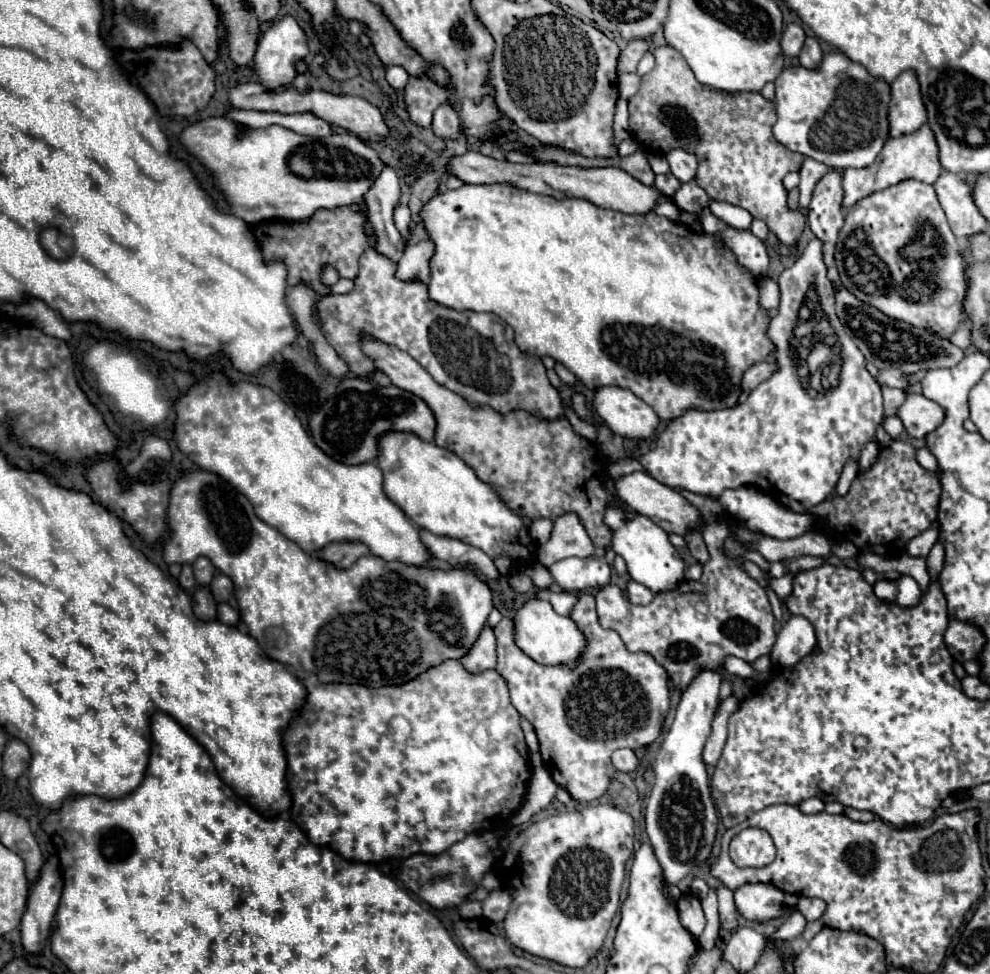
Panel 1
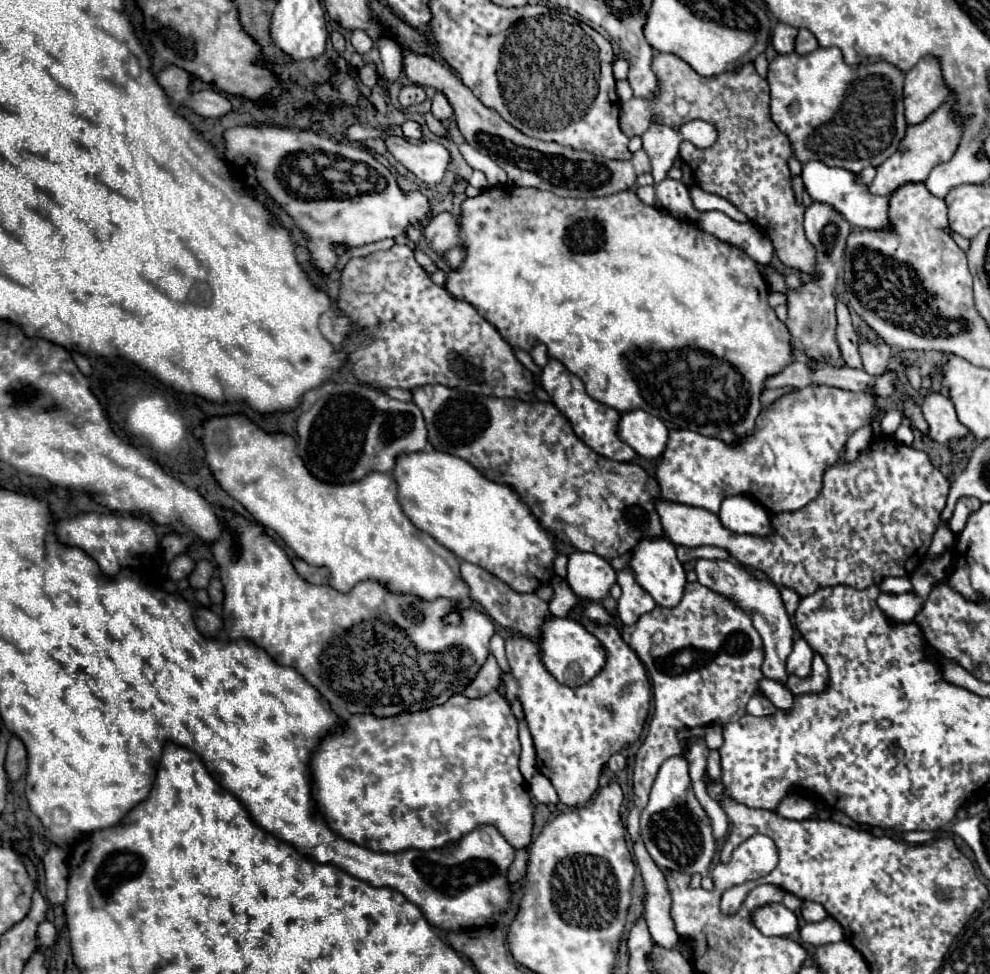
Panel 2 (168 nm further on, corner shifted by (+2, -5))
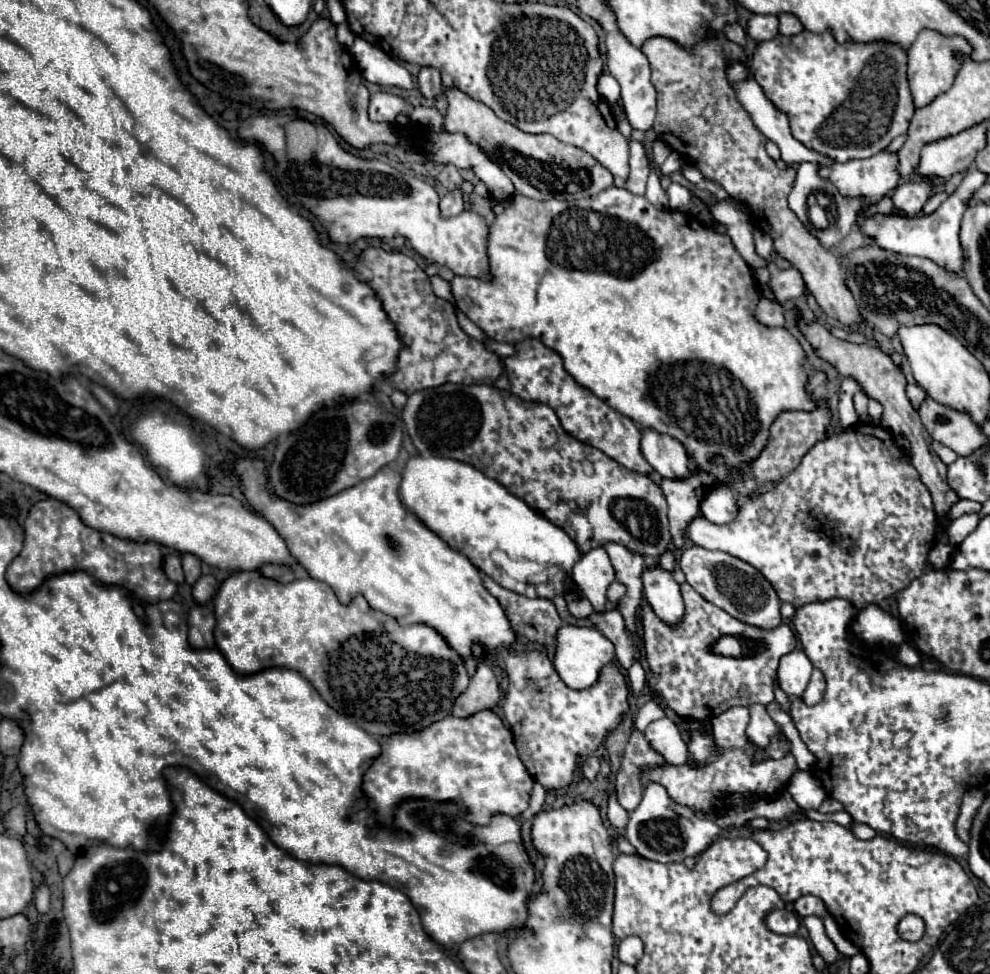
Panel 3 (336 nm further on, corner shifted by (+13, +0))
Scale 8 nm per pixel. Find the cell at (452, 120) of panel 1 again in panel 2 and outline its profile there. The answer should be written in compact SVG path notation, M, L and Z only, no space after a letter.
M437 93L437 95L435 95L435 99L433 99L431 113L433 113L439 121L447 121L447 119L451 119L451 115L453 115L453 107L451 107L451 105L449 105L449 101L445 99L445 95Z

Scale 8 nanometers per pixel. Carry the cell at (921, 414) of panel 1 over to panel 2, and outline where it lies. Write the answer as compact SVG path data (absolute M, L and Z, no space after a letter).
M931 393L923 399L923 417L929 425L927 433L923 433L923 437L929 441L947 443L953 437L963 437L969 433L959 423L951 399L941 393Z

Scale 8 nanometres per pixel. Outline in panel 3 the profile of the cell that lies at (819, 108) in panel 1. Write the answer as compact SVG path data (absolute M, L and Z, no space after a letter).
M802 30L796 36L774 36L756 46L750 70L756 82L764 88L764 94L782 110L792 128L792 136L808 150L824 154L834 162L850 162L856 158L870 158L884 150L896 136L908 132L908 124L916 112L912 102L906 66L908 52L900 44L890 42L836 42L830 30L814 34Z

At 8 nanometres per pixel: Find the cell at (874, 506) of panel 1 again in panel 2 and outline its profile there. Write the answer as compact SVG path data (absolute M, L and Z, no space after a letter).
M879 435L873 439L873 445L867 447L855 463L835 463L825 471L823 489L813 503L805 505L793 513L773 515L775 533L771 537L739 535L725 529L717 515L711 511L689 507L683 503L673 503L667 499L655 499L655 511L661 519L665 537L673 545L683 547L701 547L715 545L727 549L741 565L757 567L767 573L773 585L789 587L797 595L809 595L819 587L827 585L851 585L865 589L879 583L885 575L909 577L923 561L931 545L931 537L939 525L939 513L945 507L949 493L949 479L931 465L927 453L903 445L891 435Z

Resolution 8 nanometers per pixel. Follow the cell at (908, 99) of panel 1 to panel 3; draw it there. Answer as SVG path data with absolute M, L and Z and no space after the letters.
M924 28L918 34L918 38L914 40L914 44L908 50L908 82L910 82L910 90L914 94L916 108L924 108L938 94L944 94L954 84L954 78L956 78L958 70L962 68L964 58L970 58L970 52L972 52L972 46L962 36L944 36L936 30L928 30L928 28Z

